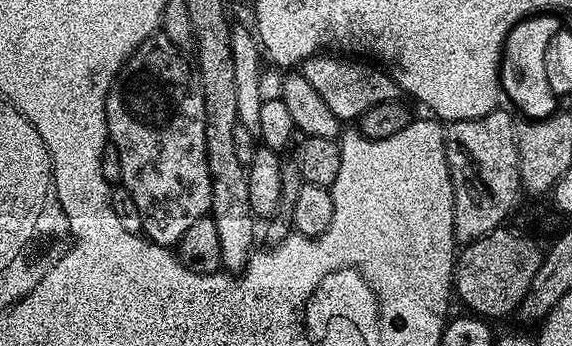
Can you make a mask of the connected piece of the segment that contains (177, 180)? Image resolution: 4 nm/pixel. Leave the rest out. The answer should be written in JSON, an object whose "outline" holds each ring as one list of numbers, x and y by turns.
{"outline":[[156,33,152,37,148,37,142,44,131,53,126,64,118,73,118,78,110,87,110,97,108,100,108,118,106,121,106,133,109,142,116,145,116,149,120,153,120,180,121,186,128,189,128,193,132,193,132,197,136,201,136,209,138,216,142,222,141,234,147,239,151,239,154,243,159,243,162,247,173,248,181,241,184,233,195,225,196,221,210,215,210,202,212,201,212,181,210,180,210,170,208,169,208,157,206,156,206,114,204,113,204,89,202,82,198,76,195,64,185,59,183,48,174,44,167,35]]}

